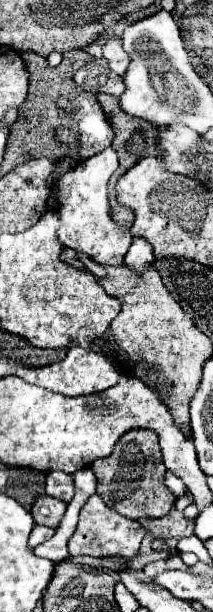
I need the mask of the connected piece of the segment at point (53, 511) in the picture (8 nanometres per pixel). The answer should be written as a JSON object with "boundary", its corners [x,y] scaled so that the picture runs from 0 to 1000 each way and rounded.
{"boundary":[[[174,810],[146,840],[155,840],[155,850],[174,856],[268,863],[286,856],[286,846],[296,846],[305,833],[315,833],[305,820],[268,817],[268,814],[239,814],[239,810]]]}

